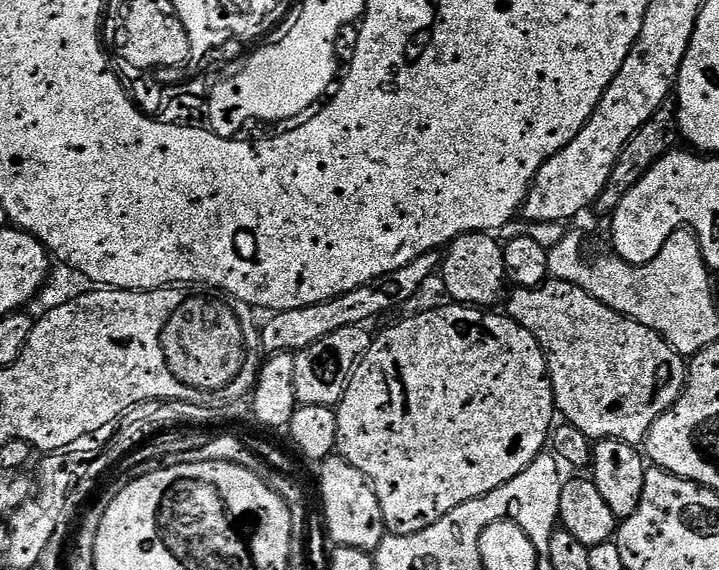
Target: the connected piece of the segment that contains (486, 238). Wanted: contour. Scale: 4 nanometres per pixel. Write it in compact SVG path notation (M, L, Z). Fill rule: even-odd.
M467 232L447 245L442 256L443 276L449 301L473 308L495 309L496 303L500 299L501 303L506 296L504 284L508 280L508 271L504 261L504 244L495 235L486 232Z

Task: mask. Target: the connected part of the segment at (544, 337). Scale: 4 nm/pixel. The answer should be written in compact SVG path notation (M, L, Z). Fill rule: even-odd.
M552 278L538 288L513 287L507 297L507 304L507 315L511 316L513 320L517 320L526 330L530 330L530 334L534 334L534 338L540 343L540 348L544 351L544 357L548 363L548 378L552 382L552 393L556 399L557 413L561 417L564 415L563 419L588 437L589 441L621 440L633 446L643 445L650 426L659 416L666 414L666 410L670 410L674 406L674 402L678 402L678 398L684 392L684 387L688 385L688 364L685 357L674 351L658 333L642 326L642 322L634 322L629 316L623 316L622 313L615 312L610 306L598 302L598 298L586 294L586 290L574 286L568 280Z

